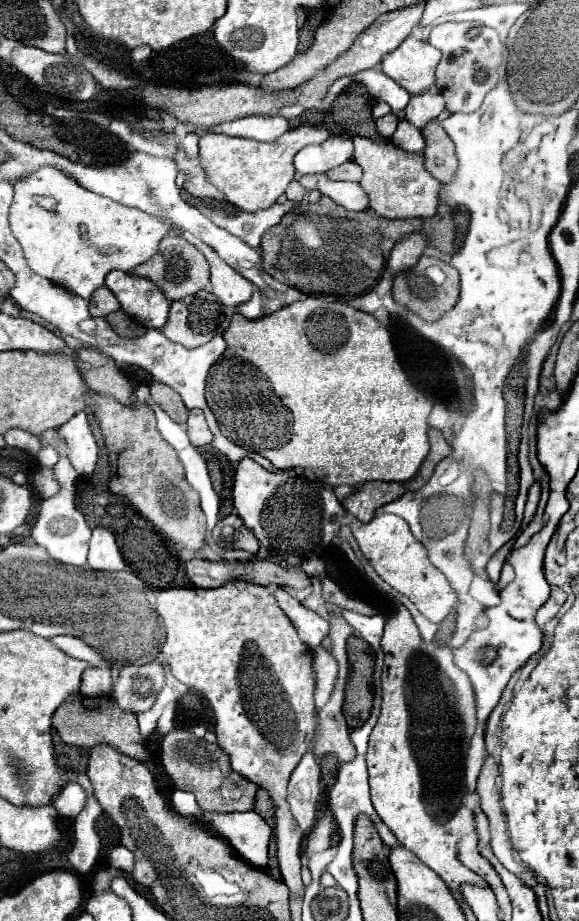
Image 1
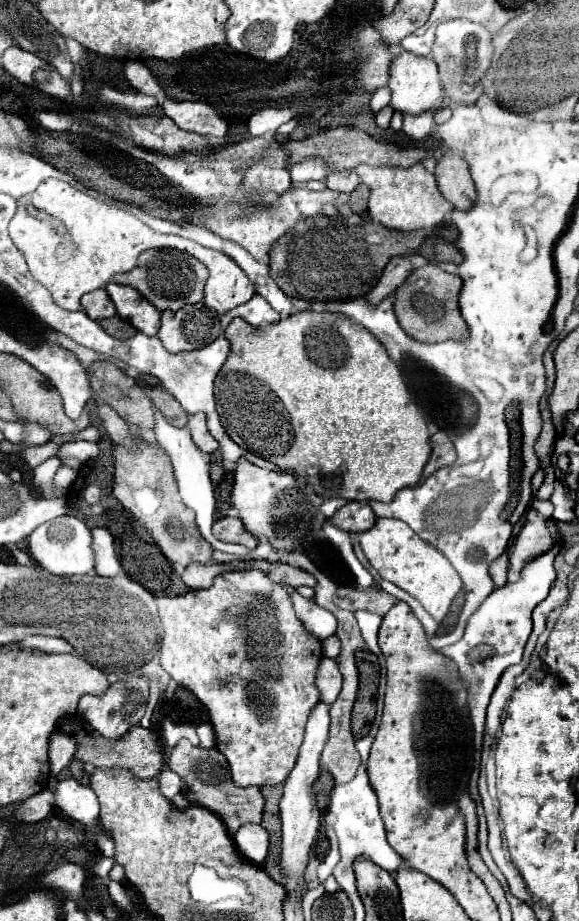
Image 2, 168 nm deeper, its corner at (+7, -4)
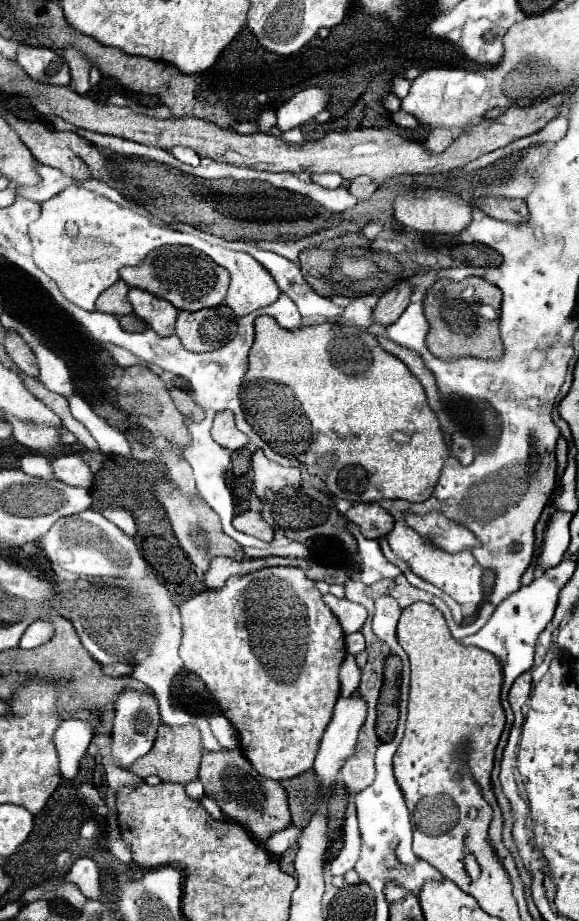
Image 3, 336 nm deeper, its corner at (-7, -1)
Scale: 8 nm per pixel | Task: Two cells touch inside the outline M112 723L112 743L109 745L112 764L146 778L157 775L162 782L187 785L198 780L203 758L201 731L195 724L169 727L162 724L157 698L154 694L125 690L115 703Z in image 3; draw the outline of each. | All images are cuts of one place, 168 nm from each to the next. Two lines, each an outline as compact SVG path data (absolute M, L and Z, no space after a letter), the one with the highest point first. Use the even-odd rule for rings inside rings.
M125 690L120 693L115 703L115 718L112 723L112 743L109 745L112 764L120 769L129 770L135 761L151 752L156 741L157 732L162 721L159 716L157 698L154 694Z
M161 724L151 752L135 761L129 771L141 778L157 775L162 782L187 785L191 781L198 780L202 758L203 745L201 745L201 731L198 726L188 724L181 727L169 727L169 725Z

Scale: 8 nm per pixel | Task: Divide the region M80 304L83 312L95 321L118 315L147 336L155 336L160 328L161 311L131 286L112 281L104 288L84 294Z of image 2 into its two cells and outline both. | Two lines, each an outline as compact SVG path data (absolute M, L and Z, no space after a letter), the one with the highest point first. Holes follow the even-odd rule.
M113 281L106 284L104 289L115 305L116 315L147 336L158 333L161 311L148 302L138 290Z
M104 288L84 294L80 300L83 312L92 320L112 318L116 316L115 305Z

